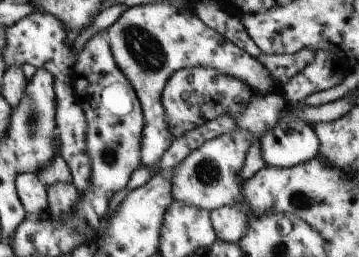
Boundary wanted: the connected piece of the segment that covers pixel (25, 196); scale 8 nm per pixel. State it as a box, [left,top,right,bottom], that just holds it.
[16,173,48,217]

